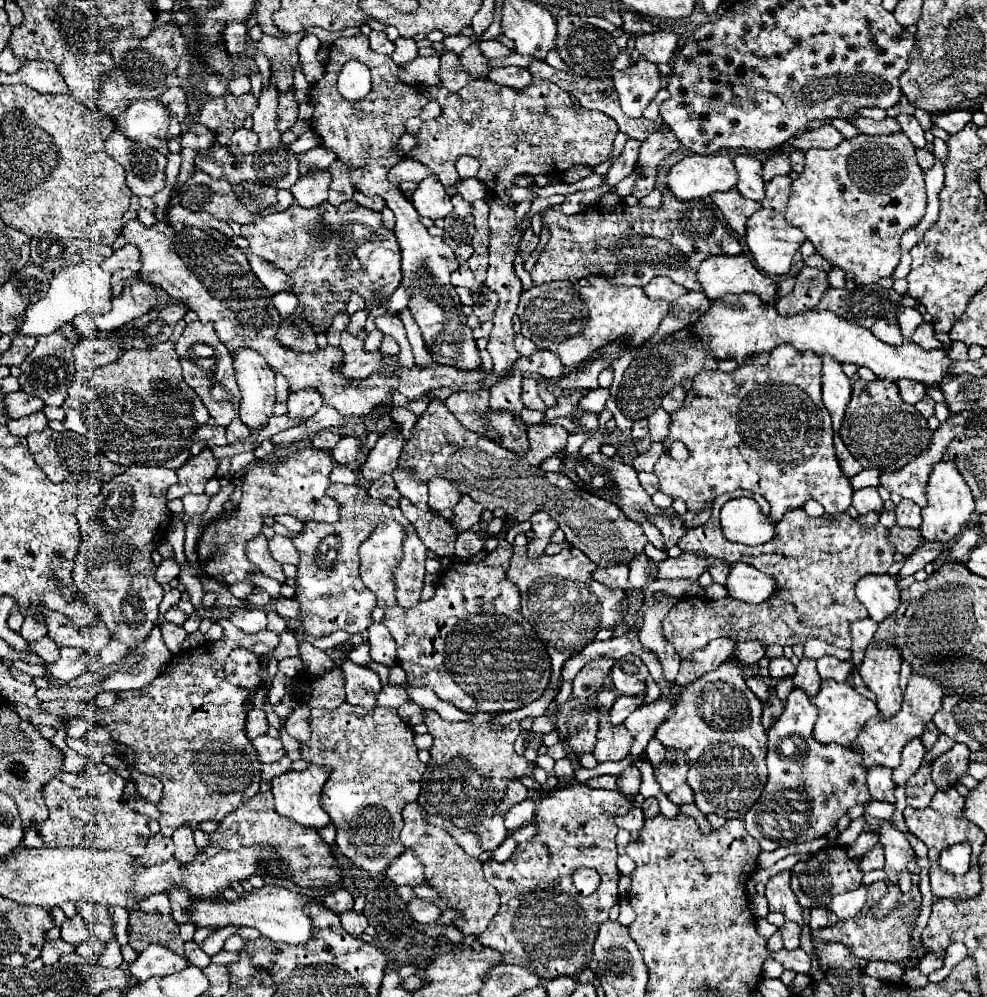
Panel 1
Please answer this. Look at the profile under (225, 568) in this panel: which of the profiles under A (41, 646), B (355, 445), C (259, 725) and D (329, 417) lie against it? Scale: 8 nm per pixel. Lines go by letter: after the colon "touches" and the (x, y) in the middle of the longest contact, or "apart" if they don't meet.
A: apart
B: touches (332, 456)
C: apart
D: touches (301, 441)

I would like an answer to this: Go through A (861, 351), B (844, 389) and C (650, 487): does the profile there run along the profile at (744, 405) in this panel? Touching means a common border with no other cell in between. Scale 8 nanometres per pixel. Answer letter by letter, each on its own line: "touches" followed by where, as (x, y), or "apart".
A: touches (777, 346)
B: touches (821, 396)
C: touches (658, 479)

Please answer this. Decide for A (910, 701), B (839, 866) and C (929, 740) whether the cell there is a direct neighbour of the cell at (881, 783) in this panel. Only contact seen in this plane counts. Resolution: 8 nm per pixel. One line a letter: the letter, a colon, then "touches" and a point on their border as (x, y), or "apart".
A: touches (881, 765)
B: apart
C: apart

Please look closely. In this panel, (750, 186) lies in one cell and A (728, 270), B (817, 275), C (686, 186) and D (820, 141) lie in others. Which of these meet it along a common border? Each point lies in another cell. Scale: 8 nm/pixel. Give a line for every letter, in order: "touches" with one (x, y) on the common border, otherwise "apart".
A: apart
B: apart
C: touches (736, 172)
D: apart

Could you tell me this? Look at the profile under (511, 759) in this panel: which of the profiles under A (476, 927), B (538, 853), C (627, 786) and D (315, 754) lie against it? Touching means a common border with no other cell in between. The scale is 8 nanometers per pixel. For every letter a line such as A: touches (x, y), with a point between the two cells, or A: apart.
A: touches (422, 807)
B: apart
C: apart
D: touches (420, 783)

